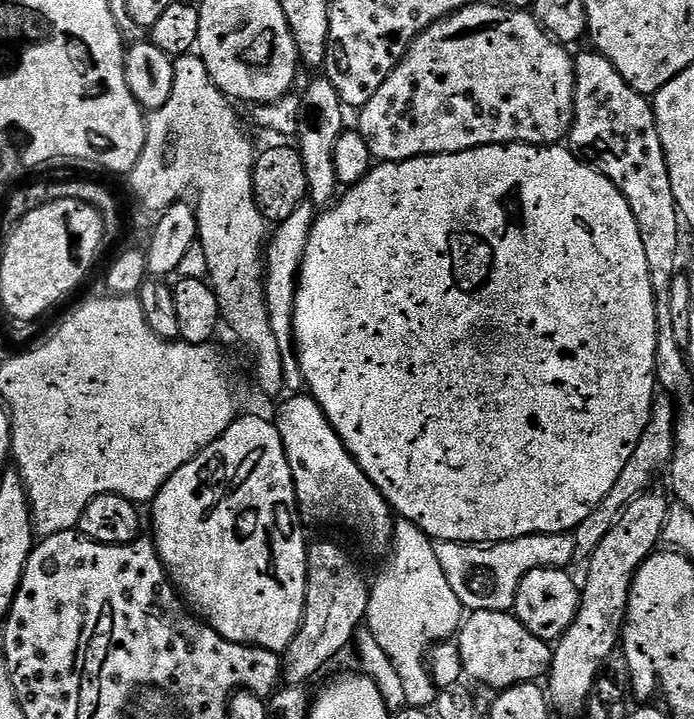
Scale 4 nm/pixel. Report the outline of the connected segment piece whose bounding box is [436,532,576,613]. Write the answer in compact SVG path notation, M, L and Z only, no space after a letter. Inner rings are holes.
M559 532L549 536L503 540L501 544L491 546L440 542L436 544L436 553L438 562L442 562L446 582L450 582L465 609L511 613L522 578L535 568L567 569L568 563L576 560L576 538L575 535Z

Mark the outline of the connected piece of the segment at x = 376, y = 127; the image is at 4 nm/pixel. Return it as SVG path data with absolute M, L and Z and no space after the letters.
M473 2L470 6L460 8L456 12L452 12L449 16L444 17L443 20L436 24L430 25L422 35L420 35L414 43L408 48L401 60L400 65L396 67L390 74L390 78L386 78L386 82L382 82L382 86L378 86L378 94L374 94L374 98L370 98L370 102L366 102L364 108L359 109L358 116L360 116L360 124L358 130L362 134L362 138L366 138L366 146L370 146L373 157L380 162L395 162L397 160L413 160L416 156L439 156L449 152L465 152L468 148L483 148L486 144L534 144L537 146L556 146L567 137L572 130L572 119L574 118L574 78L576 77L576 66L574 63L574 56L565 45L561 44L559 40L552 39L551 36L545 32L544 28L537 22L535 15L531 11L521 10L518 8L505 7L500 2L495 4L480 4L480 2Z

